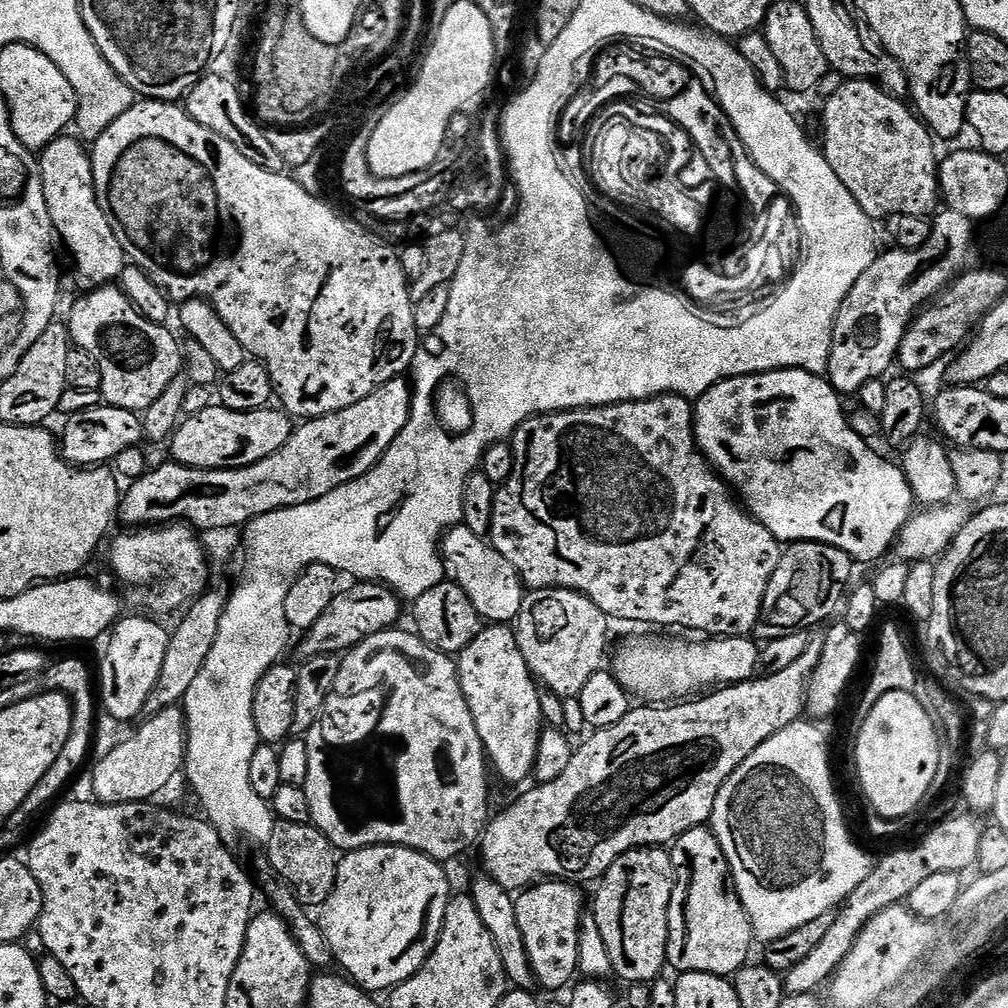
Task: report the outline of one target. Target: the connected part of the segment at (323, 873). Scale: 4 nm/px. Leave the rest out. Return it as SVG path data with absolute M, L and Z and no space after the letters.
M277 820L266 845L266 857L277 875L293 888L294 894L306 909L319 909L326 898L330 898L334 882L338 878L340 856L326 834L322 834L322 830L318 830L315 824Z

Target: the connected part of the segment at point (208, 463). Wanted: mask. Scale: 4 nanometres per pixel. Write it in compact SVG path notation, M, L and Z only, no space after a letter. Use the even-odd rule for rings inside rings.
M213 406L198 414L181 419L170 437L171 459L191 468L245 468L262 458L270 458L286 446L294 431L293 417L269 406L253 412L235 412L223 406Z

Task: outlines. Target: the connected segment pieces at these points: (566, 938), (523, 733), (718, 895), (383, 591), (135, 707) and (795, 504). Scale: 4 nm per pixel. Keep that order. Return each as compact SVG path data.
M552 878L521 891L515 897L518 926L522 930L522 942L526 942L526 954L536 975L536 984L552 992L567 989L573 983L572 975L578 972L578 938L586 900L584 904L583 894L575 887L579 888L575 883Z
M502 624L481 627L474 642L458 654L456 669L489 765L506 783L522 783L535 773L545 721L539 705L540 688L526 666L526 658L522 658L522 650L518 650L515 631Z
M701 826L686 830L670 848L676 867L674 894L668 911L668 962L669 969L681 972L705 972L715 976L731 977L749 963L748 951L754 945L752 923L742 906L739 894L730 879L728 859L711 827Z
M356 582L353 588L345 587L337 592L330 610L314 622L314 626L303 633L300 644L301 657L322 654L343 654L355 644L361 644L367 636L391 629L400 616L402 601L386 584L379 582Z
M127 616L113 627L110 648L100 660L100 672L98 668L98 696L103 711L105 708L109 712L107 715L117 722L132 720L143 713L146 698L150 698L150 690L154 690L158 682L170 635L169 629L164 629L156 620Z
M776 368L772 372L759 372L753 376L735 376L716 384L710 391L704 392L694 404L694 434L700 453L712 463L720 473L724 483L738 493L743 507L749 516L753 516L774 538L781 542L811 542L829 544L831 548L842 550L853 561L876 560L884 556L896 543L902 526L914 515L914 501L908 479L904 477L903 467L899 463L891 464L884 456L879 456L871 448L865 437L859 436L852 429L849 417L840 409L841 393L837 392L823 375L807 372L801 368Z

